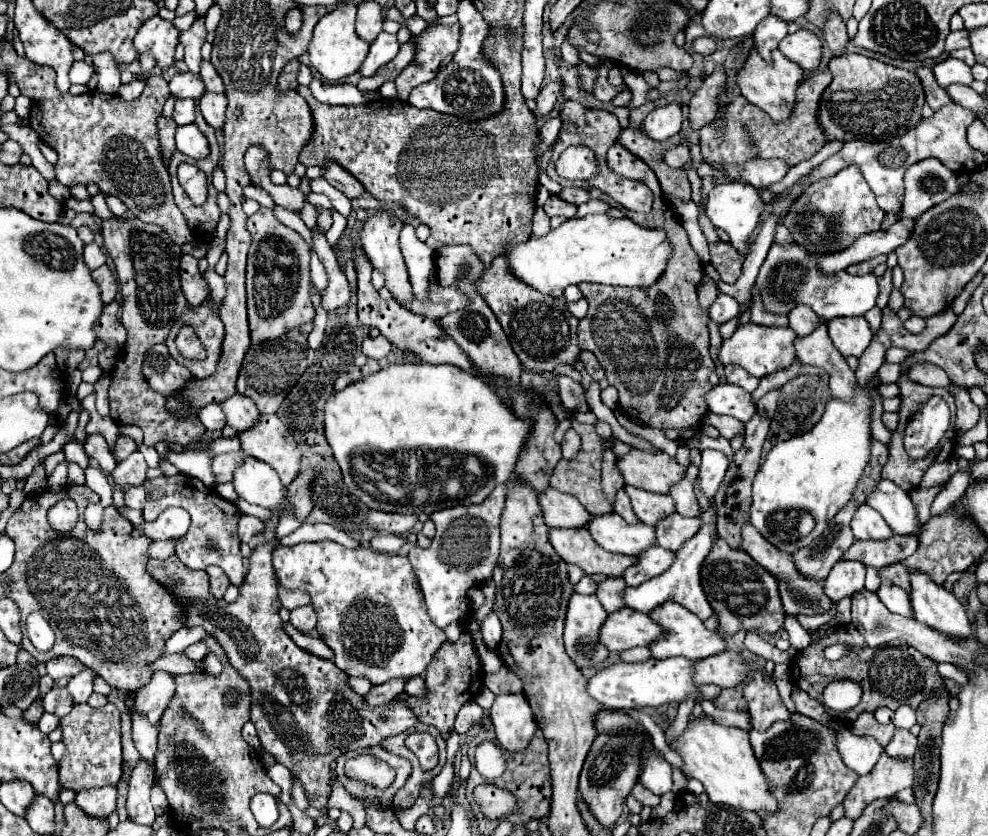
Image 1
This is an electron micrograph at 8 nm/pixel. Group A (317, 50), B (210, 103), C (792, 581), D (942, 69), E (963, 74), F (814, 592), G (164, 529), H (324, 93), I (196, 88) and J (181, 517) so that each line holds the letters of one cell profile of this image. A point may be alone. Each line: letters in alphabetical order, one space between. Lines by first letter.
A
B
C F
D E
G J
H
I

